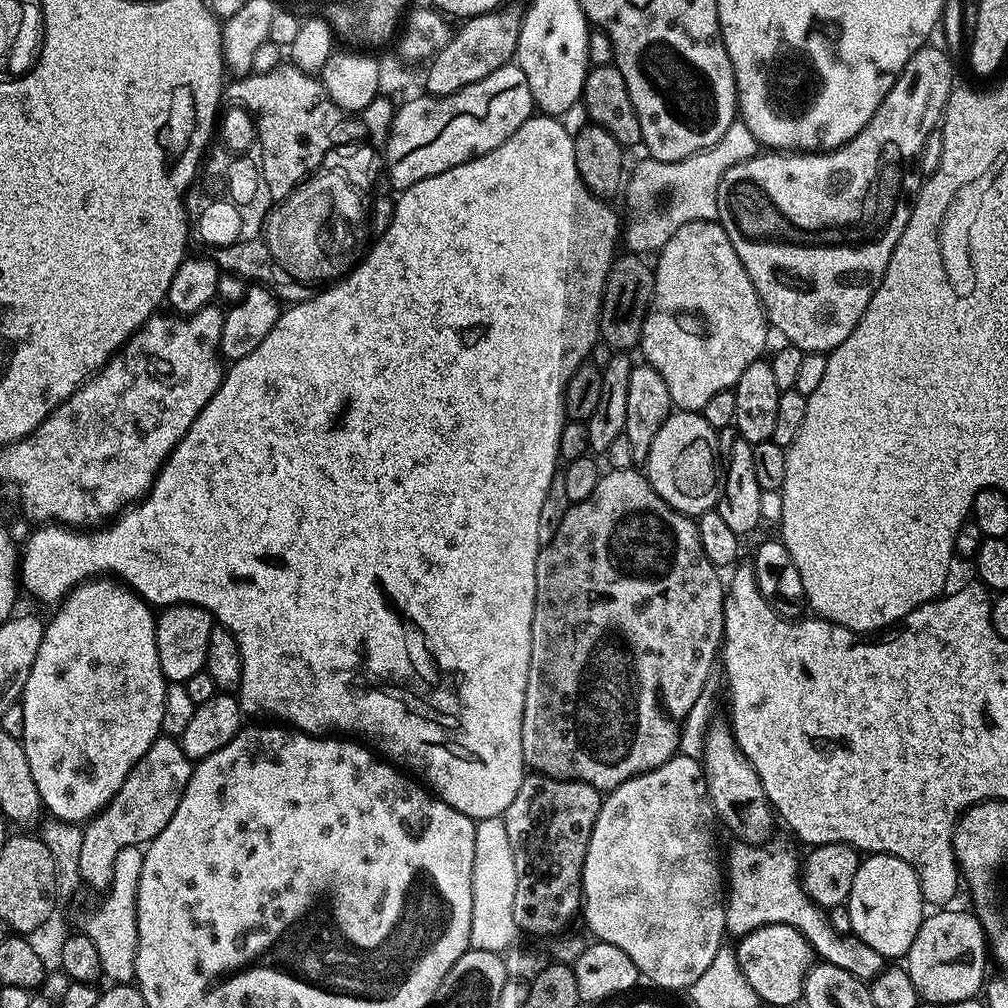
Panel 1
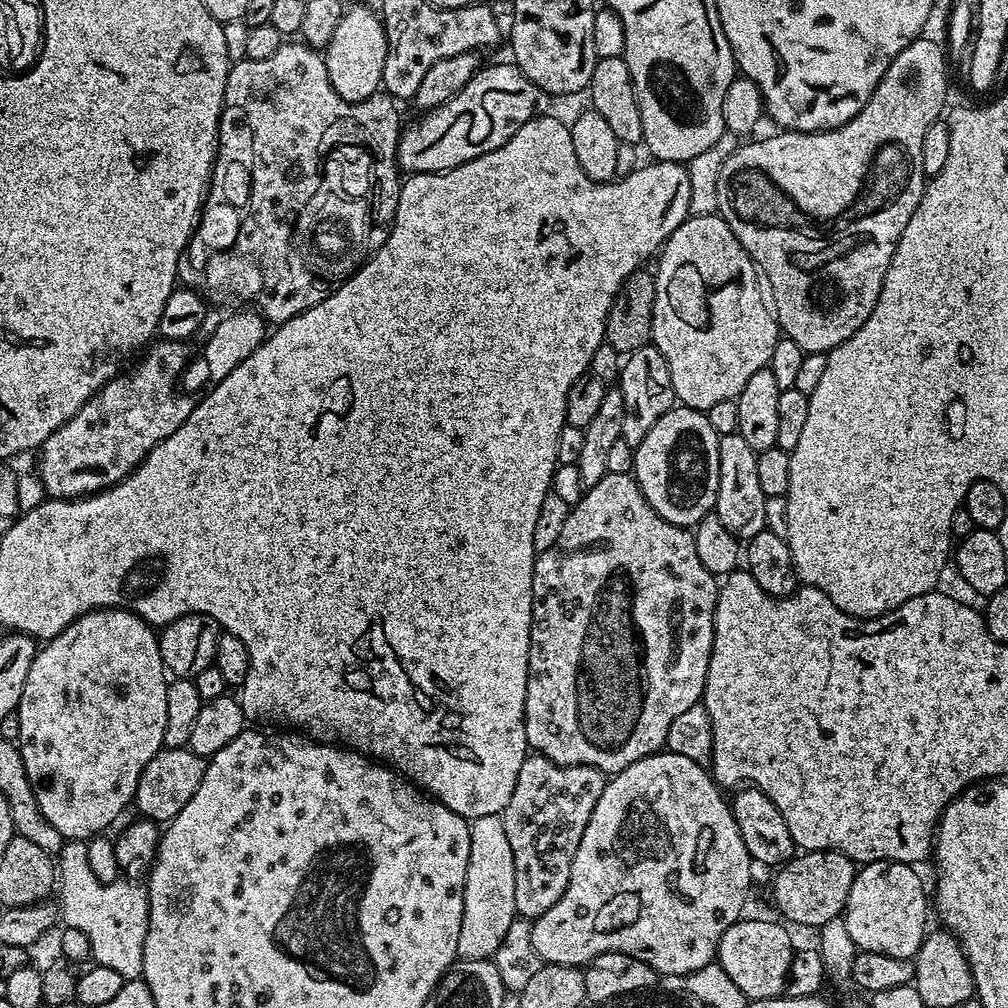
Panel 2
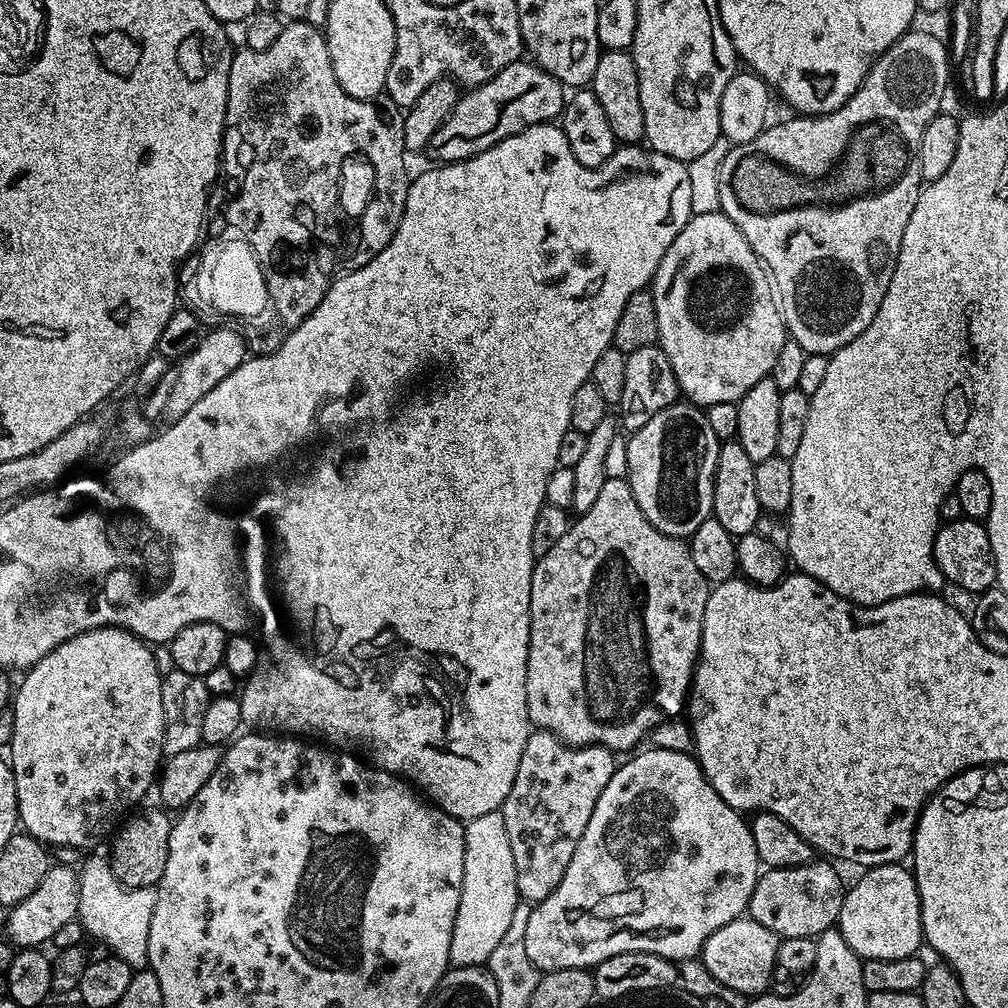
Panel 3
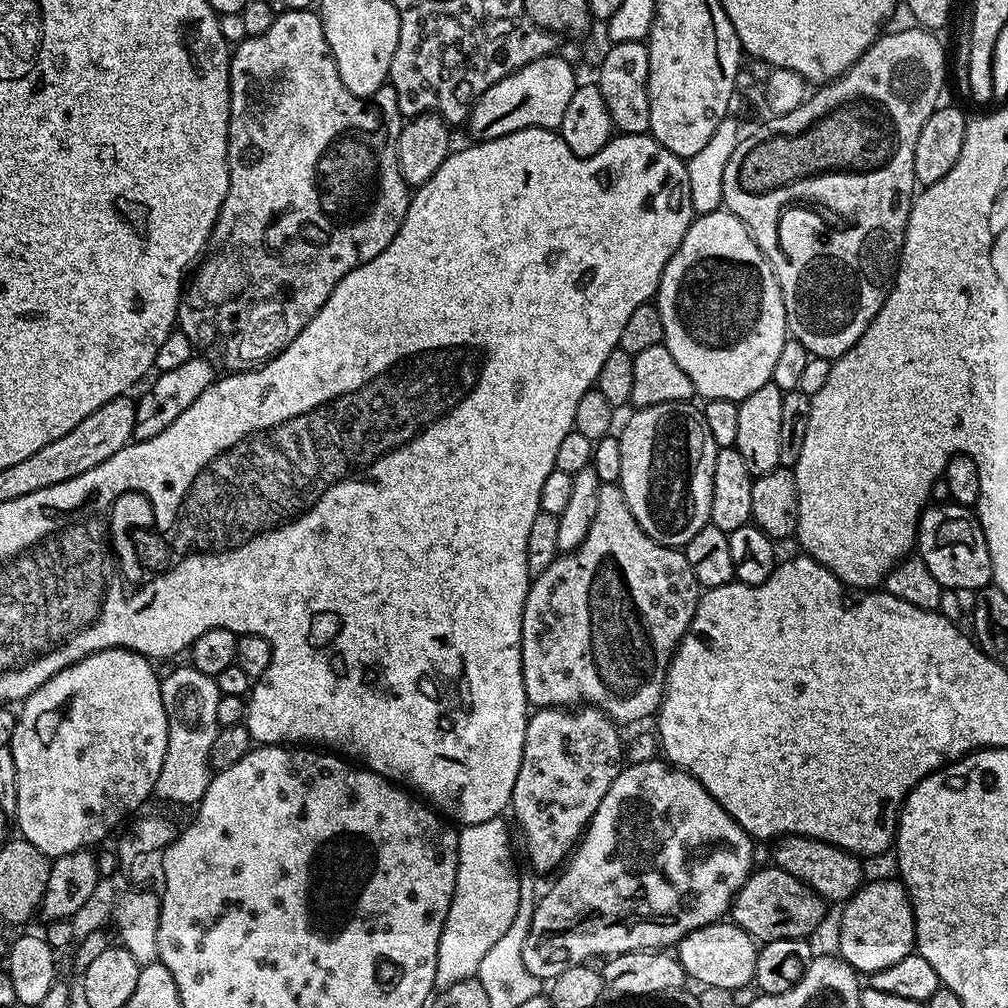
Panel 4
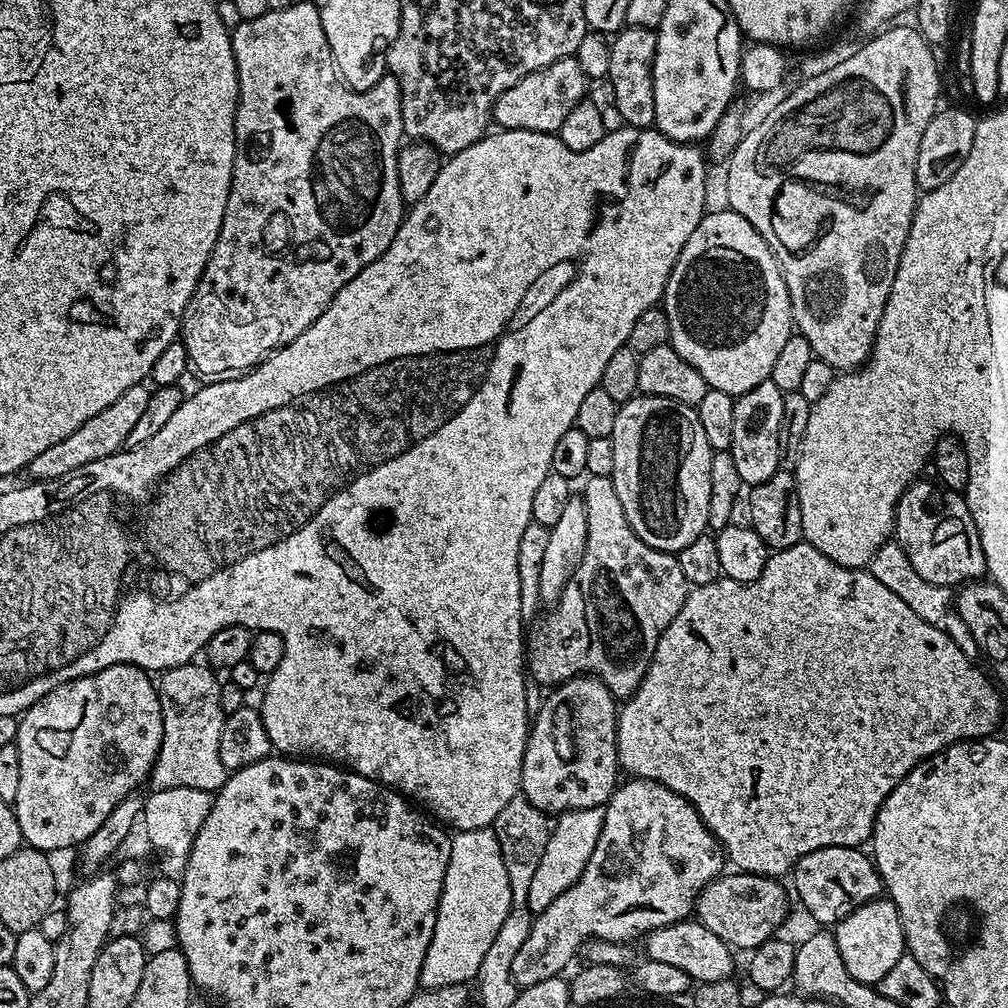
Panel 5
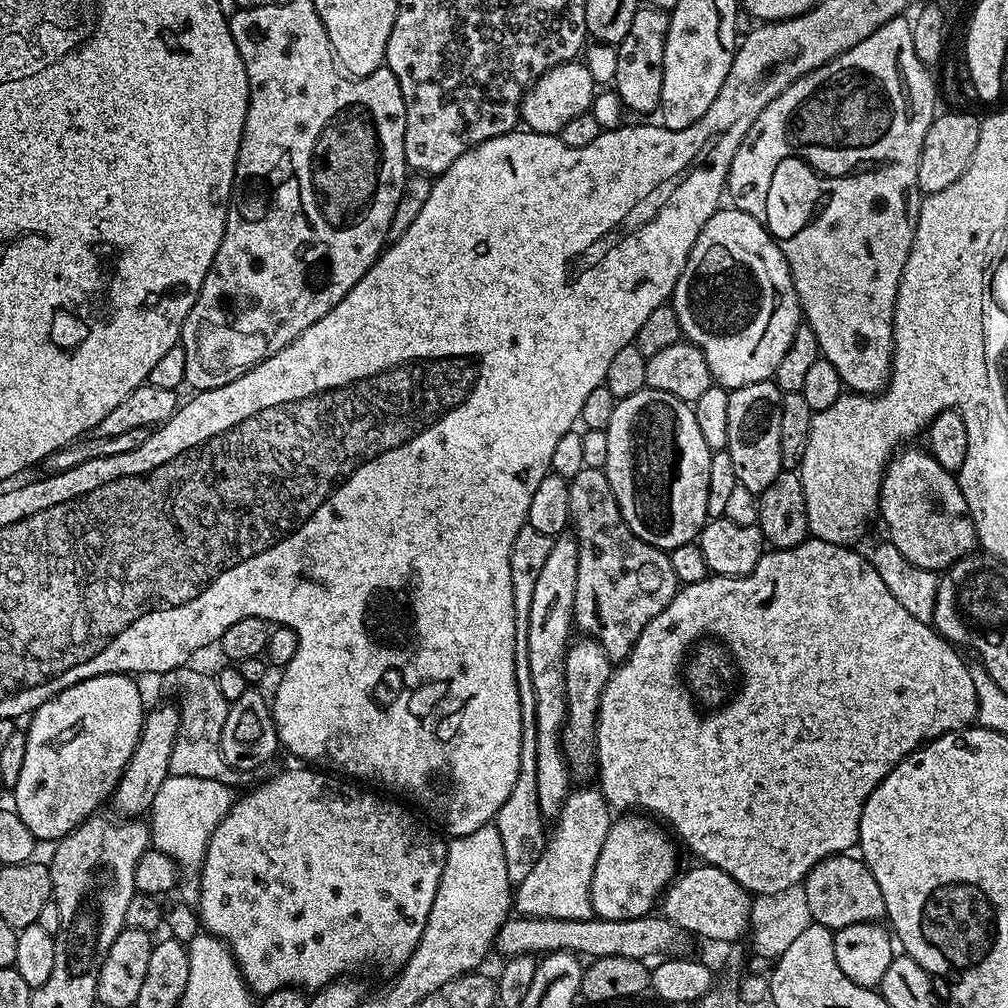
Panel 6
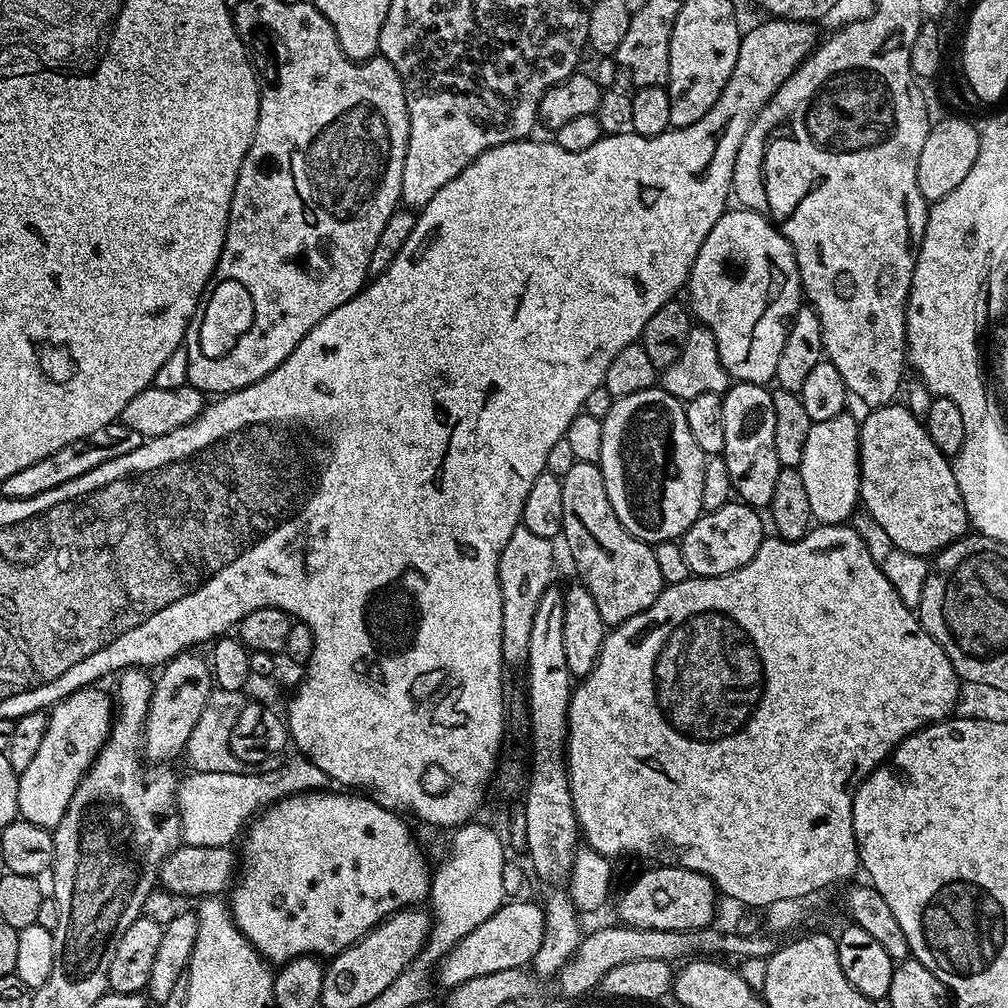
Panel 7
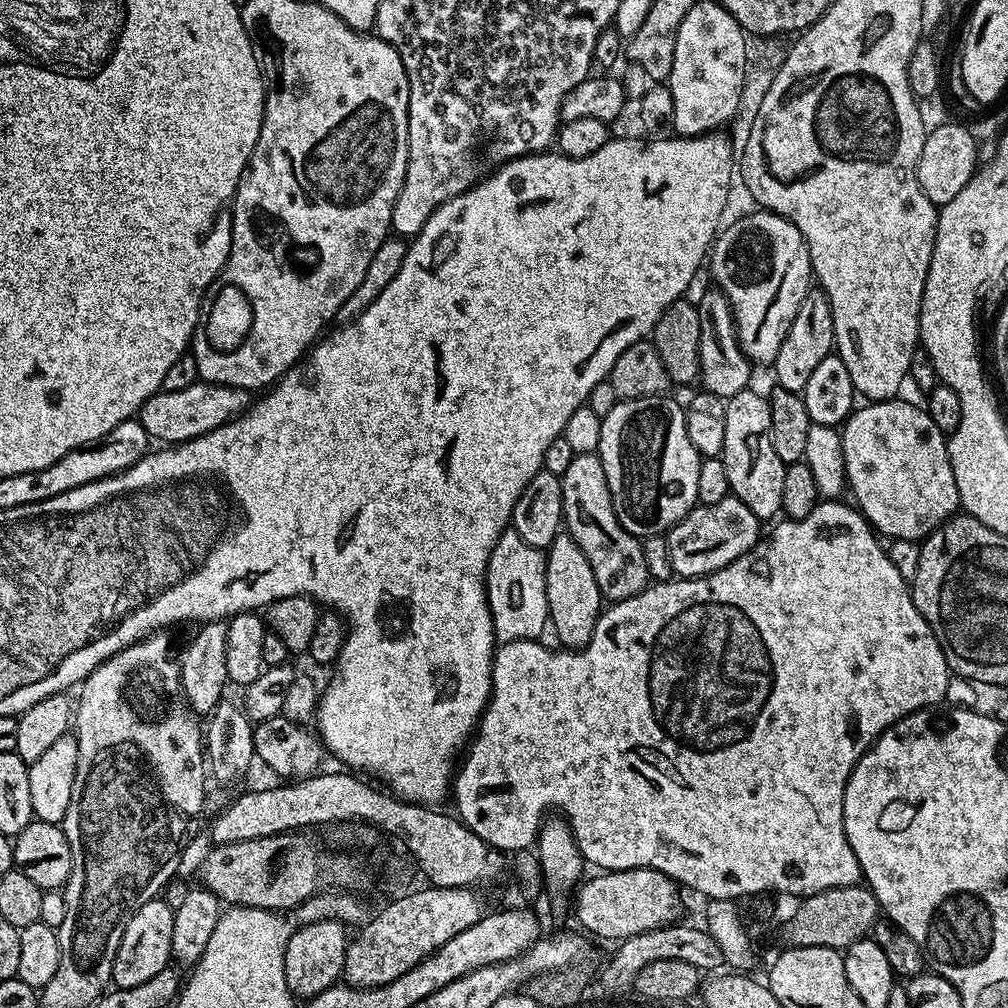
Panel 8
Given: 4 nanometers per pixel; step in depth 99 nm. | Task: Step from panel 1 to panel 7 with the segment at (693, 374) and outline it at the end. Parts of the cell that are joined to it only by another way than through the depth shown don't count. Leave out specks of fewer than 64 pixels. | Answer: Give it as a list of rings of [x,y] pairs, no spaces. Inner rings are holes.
[[[751,210],[732,211],[725,211],[724,216],[714,222],[714,230],[706,234],[706,242],[702,242],[698,258],[694,258],[686,285],[687,303],[691,315],[714,334],[718,358],[722,358],[722,366],[729,377],[736,382],[767,385],[778,370],[778,358],[792,315],[802,307],[800,271],[790,242],[768,217]]]

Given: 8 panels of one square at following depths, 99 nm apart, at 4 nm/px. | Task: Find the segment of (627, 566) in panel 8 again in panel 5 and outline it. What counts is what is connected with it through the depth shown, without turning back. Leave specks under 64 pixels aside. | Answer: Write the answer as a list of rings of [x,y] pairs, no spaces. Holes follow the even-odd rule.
[[[588,476],[583,484],[582,495],[588,523],[586,554],[582,554],[582,566],[574,570],[574,578],[566,582],[562,598],[549,611],[552,613],[535,625],[536,632],[527,633],[526,668],[531,679],[533,676],[537,680],[533,681],[540,686],[564,684],[574,676],[587,674],[597,676],[613,696],[627,698],[642,682],[658,646],[658,638],[666,626],[674,622],[674,614],[682,610],[690,585],[682,574],[679,559],[673,553],[659,552],[634,534],[626,518],[626,510],[622,510],[618,490],[614,490],[611,476]]]

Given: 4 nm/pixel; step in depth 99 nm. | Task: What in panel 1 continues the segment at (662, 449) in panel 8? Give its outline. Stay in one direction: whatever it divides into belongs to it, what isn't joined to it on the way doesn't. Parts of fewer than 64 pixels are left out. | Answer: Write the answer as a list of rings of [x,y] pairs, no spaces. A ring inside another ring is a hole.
[[[673,411],[664,419],[664,425],[654,434],[646,457],[646,475],[653,490],[676,512],[699,518],[704,512],[713,511],[718,504],[718,432],[706,422],[700,412]]]

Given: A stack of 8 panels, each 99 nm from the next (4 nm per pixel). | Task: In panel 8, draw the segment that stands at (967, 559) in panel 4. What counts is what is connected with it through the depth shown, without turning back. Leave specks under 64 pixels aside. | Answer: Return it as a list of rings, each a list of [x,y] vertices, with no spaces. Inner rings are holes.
[[[904,398],[878,400],[865,403],[863,406],[857,407],[839,429],[842,454],[844,455],[844,475],[846,477],[847,487],[850,489],[850,492],[852,488],[853,494],[856,495],[856,500],[854,499],[855,507],[868,519],[869,524],[872,525],[873,529],[881,537],[888,536],[887,538],[891,538],[892,540],[906,539],[917,542],[921,541],[924,537],[932,533],[936,527],[940,527],[949,517],[955,515],[960,508],[960,495],[958,494],[957,483],[954,481],[953,466],[949,460],[946,434],[930,418],[925,407],[921,405],[919,407],[916,404],[907,404]]]

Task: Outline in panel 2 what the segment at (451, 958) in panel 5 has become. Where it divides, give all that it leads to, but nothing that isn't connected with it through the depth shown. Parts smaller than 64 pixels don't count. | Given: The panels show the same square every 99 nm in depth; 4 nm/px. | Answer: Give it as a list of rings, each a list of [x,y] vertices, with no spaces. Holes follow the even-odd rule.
[[[503,815],[483,816],[470,824],[470,862],[464,883],[462,930],[458,930],[457,957],[462,960],[492,960],[506,930],[517,920],[514,906],[514,854],[506,839]]]

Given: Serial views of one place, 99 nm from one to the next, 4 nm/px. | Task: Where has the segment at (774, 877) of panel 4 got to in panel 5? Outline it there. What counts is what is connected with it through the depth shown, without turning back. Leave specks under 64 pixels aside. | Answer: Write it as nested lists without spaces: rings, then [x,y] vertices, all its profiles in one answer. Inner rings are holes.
[[[739,870],[733,873],[733,876],[717,876],[701,890],[700,897],[696,899],[694,916],[706,926],[706,930],[718,934],[729,948],[753,950],[766,943],[790,913],[788,896],[779,879]]]

